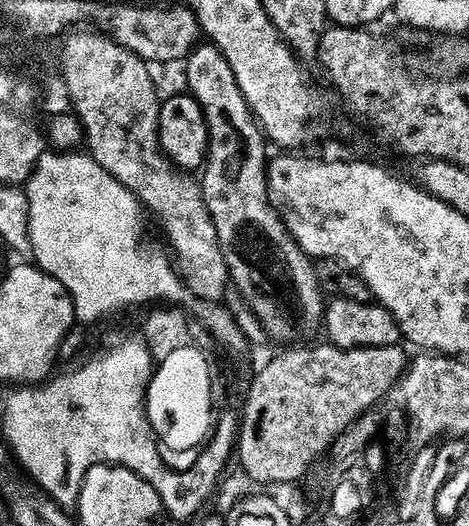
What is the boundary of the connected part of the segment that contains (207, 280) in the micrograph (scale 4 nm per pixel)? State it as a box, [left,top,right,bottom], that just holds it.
[60,29,230,304]

